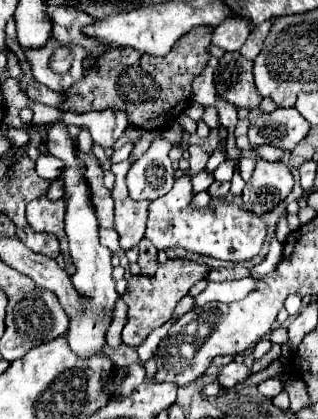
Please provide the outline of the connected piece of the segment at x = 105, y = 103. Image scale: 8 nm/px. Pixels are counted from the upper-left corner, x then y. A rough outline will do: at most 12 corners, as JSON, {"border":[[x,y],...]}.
{"border":[[211,28],[163,58],[113,48],[63,110],[123,110],[163,132],[211,58]]}

